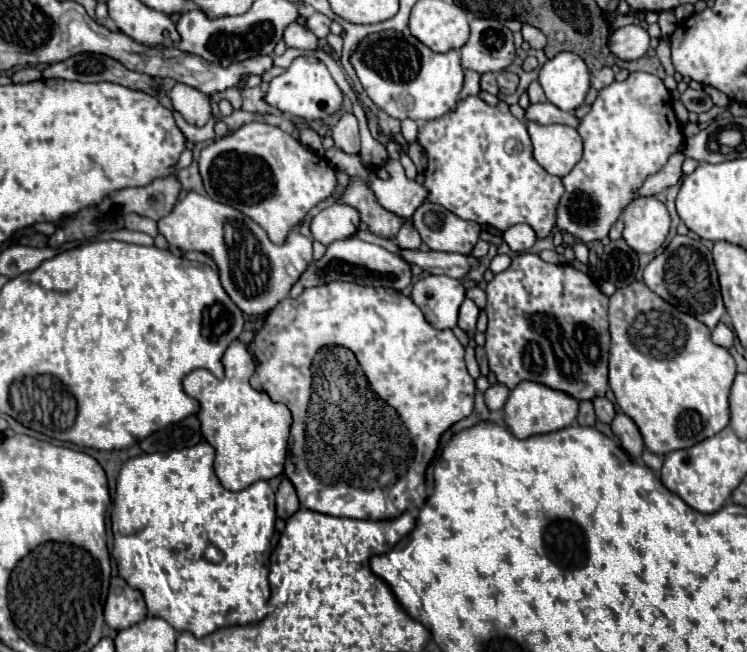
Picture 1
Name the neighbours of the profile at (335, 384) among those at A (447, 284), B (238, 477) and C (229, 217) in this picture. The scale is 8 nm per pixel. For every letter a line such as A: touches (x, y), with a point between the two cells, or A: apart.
A: touches (424, 315)
B: touches (271, 401)
C: touches (275, 306)

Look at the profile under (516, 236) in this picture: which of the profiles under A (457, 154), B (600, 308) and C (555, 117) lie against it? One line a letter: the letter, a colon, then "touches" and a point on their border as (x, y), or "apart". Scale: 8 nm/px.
A: touches (531, 229)
B: touches (523, 252)
C: apart

